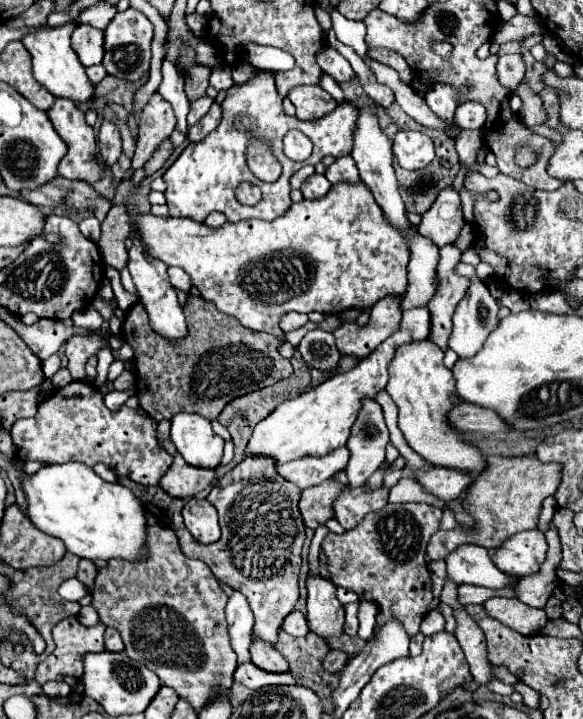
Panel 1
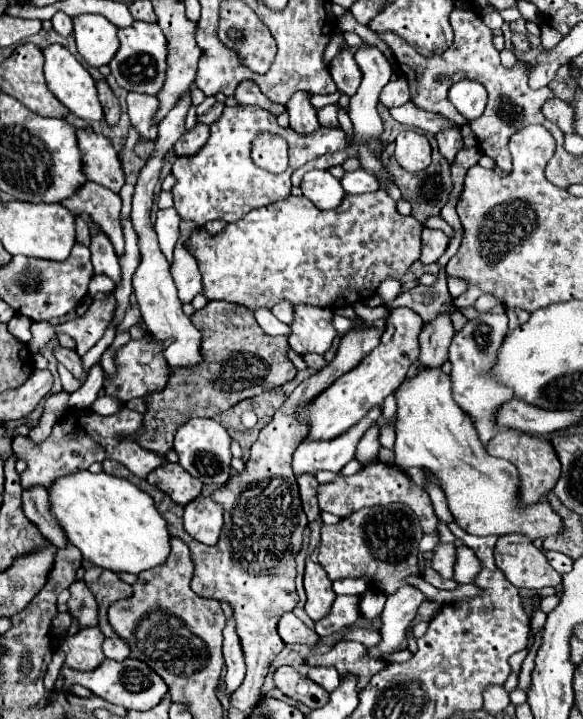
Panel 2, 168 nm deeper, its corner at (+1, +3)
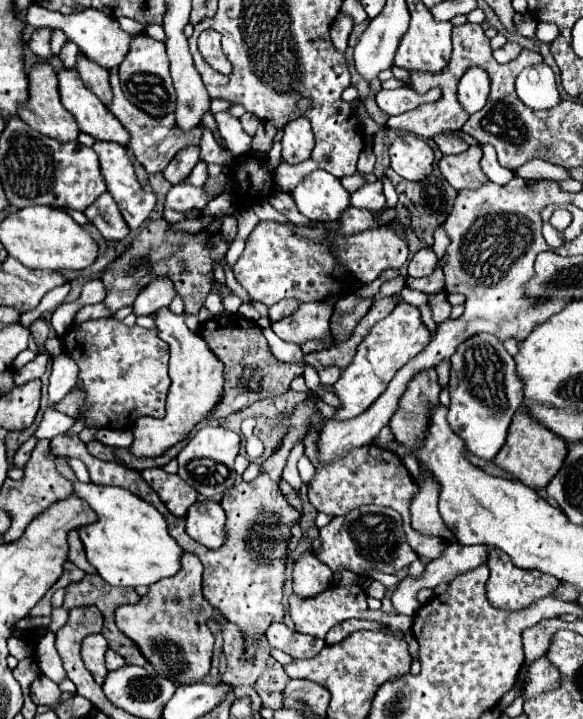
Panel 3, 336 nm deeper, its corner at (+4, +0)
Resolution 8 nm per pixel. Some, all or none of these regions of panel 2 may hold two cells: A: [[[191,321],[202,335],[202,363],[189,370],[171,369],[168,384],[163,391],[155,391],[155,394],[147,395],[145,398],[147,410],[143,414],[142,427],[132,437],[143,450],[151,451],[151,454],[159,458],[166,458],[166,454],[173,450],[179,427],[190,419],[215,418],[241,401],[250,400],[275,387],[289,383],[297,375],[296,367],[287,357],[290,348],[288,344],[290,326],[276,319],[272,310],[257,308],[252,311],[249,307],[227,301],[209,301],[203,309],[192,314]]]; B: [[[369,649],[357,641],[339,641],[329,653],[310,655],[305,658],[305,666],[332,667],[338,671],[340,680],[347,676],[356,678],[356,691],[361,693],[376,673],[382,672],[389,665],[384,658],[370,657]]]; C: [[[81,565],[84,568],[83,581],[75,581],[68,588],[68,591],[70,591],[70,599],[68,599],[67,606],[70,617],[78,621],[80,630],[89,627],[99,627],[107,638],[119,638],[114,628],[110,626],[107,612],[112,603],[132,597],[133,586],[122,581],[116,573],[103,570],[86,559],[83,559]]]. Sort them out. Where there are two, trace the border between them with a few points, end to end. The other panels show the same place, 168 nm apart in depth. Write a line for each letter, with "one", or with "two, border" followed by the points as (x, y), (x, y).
A: two, border (253, 311), (257, 323), (266, 332), (270, 335), (281, 334), (287, 337)
B: one
C: two, border (83, 581), (98, 606), (99, 626)

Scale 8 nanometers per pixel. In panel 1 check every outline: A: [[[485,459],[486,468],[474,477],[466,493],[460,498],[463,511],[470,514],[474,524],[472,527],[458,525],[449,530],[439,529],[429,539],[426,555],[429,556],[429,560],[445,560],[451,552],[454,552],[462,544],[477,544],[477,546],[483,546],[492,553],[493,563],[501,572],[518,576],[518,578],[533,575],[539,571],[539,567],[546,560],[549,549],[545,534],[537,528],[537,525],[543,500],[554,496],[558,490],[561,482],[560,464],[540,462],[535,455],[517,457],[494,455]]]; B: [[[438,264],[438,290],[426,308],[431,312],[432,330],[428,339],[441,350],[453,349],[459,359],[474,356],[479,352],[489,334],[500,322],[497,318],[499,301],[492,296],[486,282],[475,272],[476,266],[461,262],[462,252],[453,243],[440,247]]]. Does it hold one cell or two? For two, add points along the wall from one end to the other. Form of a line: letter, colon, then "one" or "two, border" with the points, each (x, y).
A: two, border (536, 528), (527, 528), (514, 533), (492, 553)
B: two, border (460, 261), (457, 272), (467, 278), (467, 286), (452, 313), (448, 346)

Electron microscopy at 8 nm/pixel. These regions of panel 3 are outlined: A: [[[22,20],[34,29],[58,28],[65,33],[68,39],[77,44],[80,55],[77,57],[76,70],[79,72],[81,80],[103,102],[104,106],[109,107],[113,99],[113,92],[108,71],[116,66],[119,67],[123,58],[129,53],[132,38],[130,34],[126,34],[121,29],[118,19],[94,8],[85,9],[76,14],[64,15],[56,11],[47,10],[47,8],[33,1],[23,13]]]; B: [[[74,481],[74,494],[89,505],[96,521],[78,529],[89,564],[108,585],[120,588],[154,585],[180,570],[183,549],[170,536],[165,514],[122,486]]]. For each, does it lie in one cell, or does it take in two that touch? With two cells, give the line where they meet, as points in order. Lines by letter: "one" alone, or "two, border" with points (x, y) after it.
A: two, border (80, 53), (94, 61), (108, 70)
B: one

